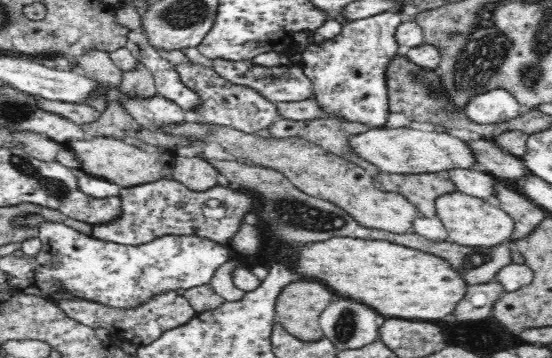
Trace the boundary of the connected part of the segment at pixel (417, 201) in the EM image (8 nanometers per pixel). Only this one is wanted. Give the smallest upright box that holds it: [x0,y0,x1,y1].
[373,171,456,217]

